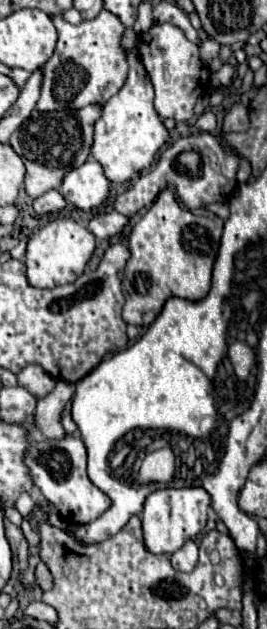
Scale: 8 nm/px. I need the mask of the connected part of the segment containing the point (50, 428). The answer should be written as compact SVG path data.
M59 381L57 387L37 403L37 411L35 411L35 427L41 431L43 437L49 439L59 439L63 437L65 429L61 425L61 413L67 405L67 401L73 397L75 389L67 381Z

